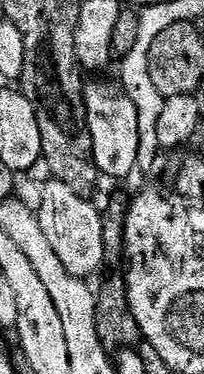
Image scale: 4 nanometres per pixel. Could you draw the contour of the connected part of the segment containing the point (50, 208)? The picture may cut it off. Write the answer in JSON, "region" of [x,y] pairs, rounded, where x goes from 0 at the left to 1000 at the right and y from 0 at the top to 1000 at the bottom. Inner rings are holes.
{"region":[[[235,481],[211,505],[211,540],[181,548],[181,578],[201,596],[201,618],[221,618],[221,639],[240,639],[260,671],[279,671],[279,693],[319,703],[319,725],[368,741],[441,743],[441,730],[510,717],[505,703],[505,604],[500,567],[446,537],[422,537],[392,508],[363,505],[314,484]]]}

